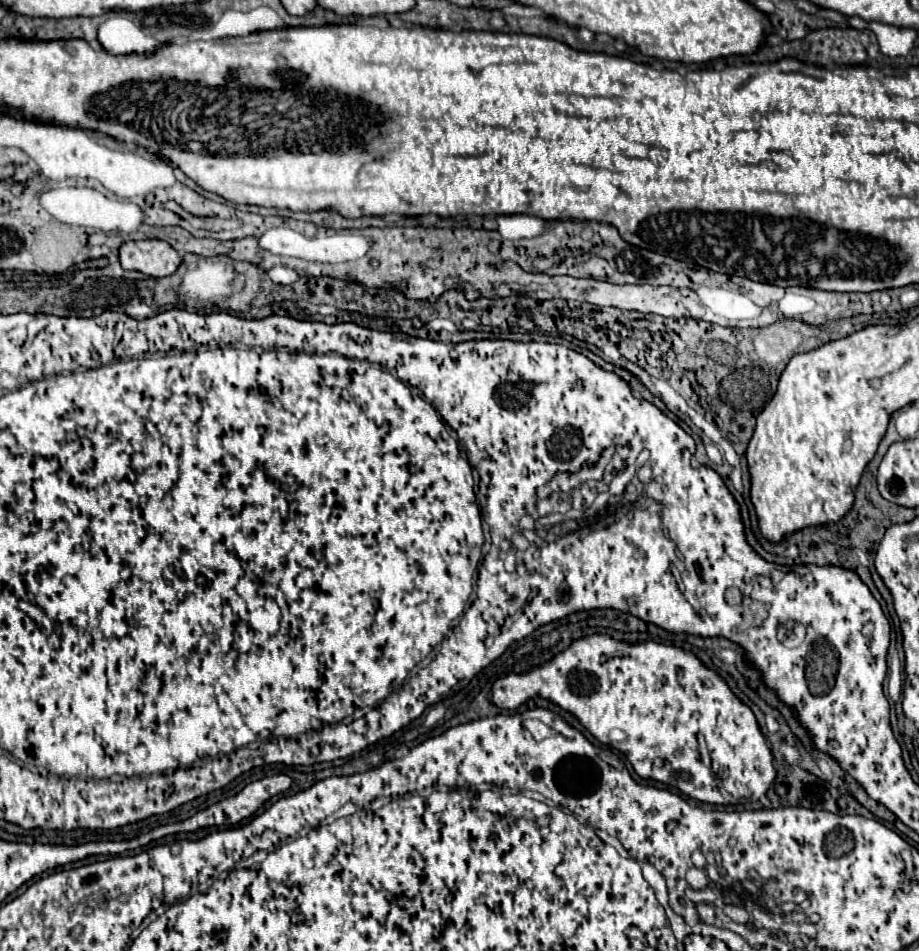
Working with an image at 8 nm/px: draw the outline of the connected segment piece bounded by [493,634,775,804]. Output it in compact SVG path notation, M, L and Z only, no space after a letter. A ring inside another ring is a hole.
M593 634L589 638L575 640L565 652L557 654L545 666L539 666L525 674L507 674L493 684L493 702L499 708L517 708L533 696L547 698L577 716L587 732L593 734L601 744L613 746L619 752L627 754L629 762L641 778L653 778L677 786L683 794L699 802L753 802L759 800L775 780L773 756L753 712L733 696L727 684L713 670L703 668L703 664L691 652L685 652L681 648L655 642L629 646L623 642L615 642L605 634ZM699 732L703 734L709 748L709 766L699 760Z

